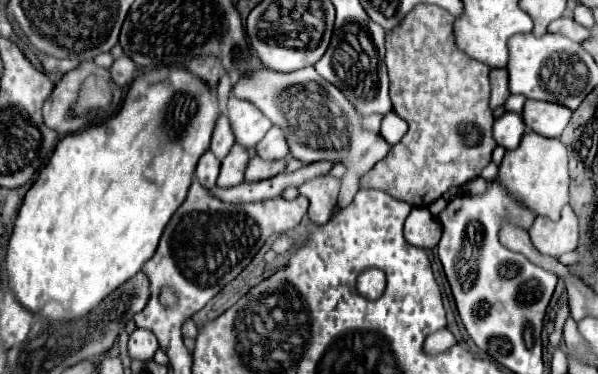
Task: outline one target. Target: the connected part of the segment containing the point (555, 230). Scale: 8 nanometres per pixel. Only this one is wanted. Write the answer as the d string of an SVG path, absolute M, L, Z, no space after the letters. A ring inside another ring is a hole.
M571 206L563 208L563 214L557 222L537 216L533 222L533 228L529 230L531 242L541 254L547 256L561 256L565 252L571 252L579 244L579 222Z

